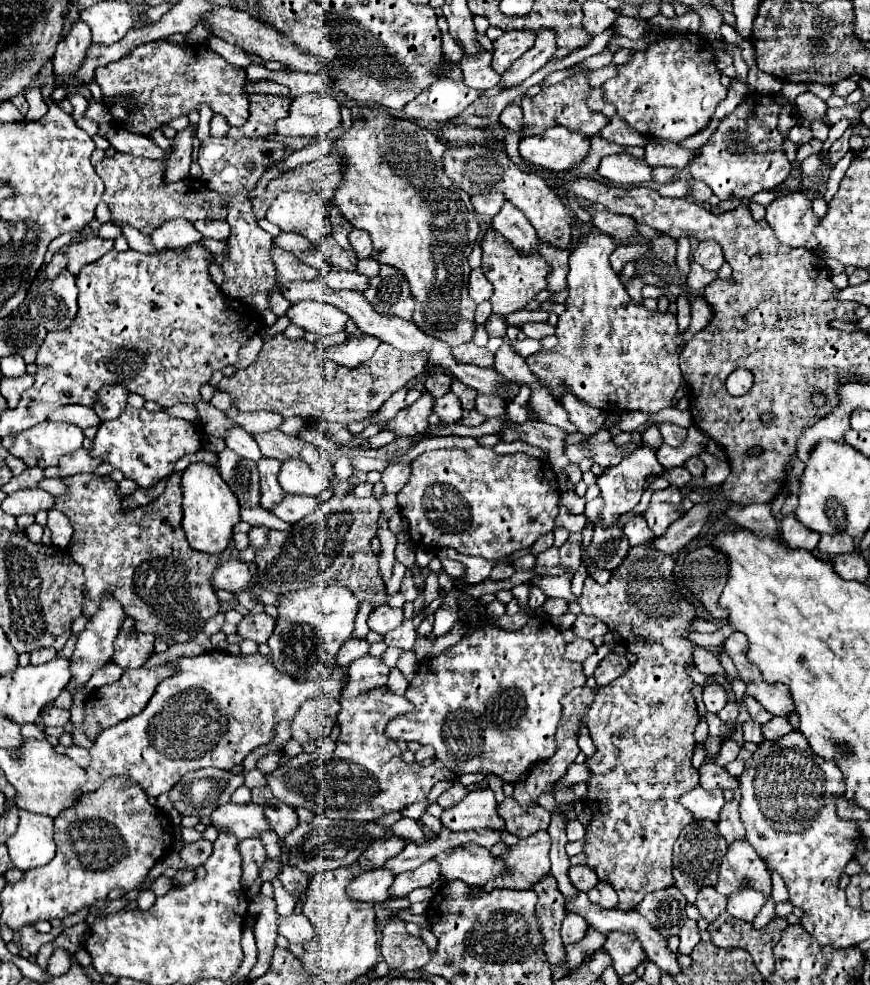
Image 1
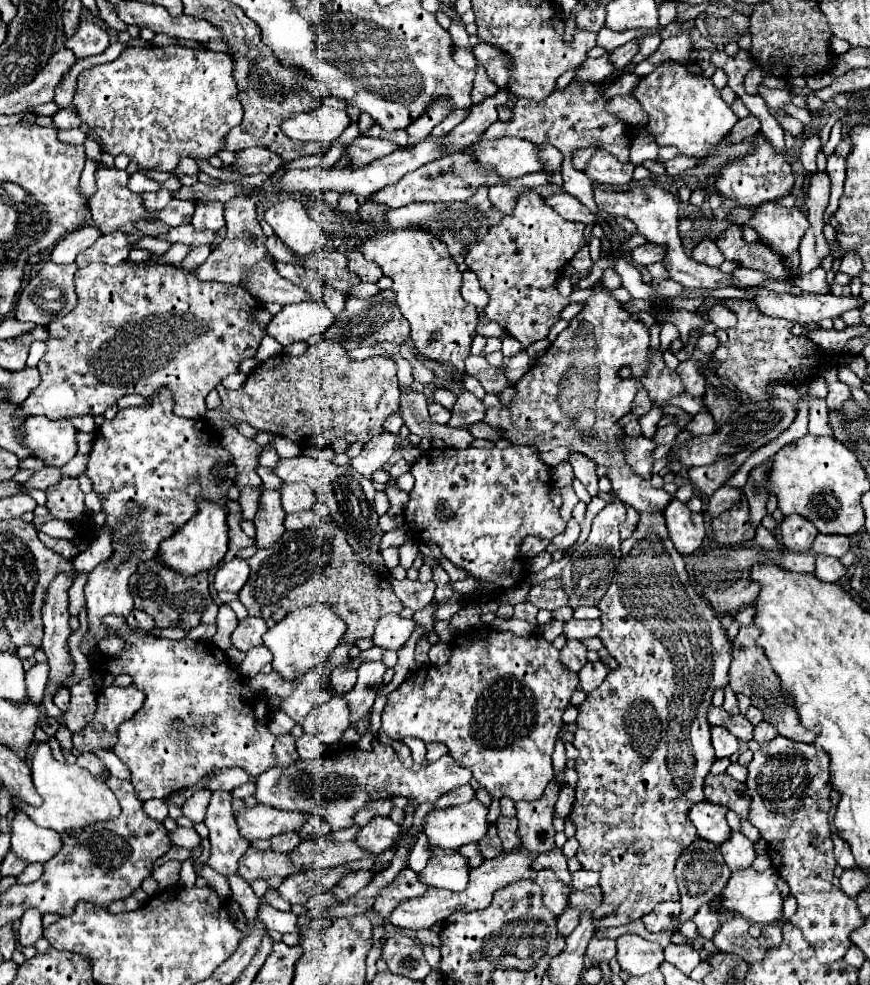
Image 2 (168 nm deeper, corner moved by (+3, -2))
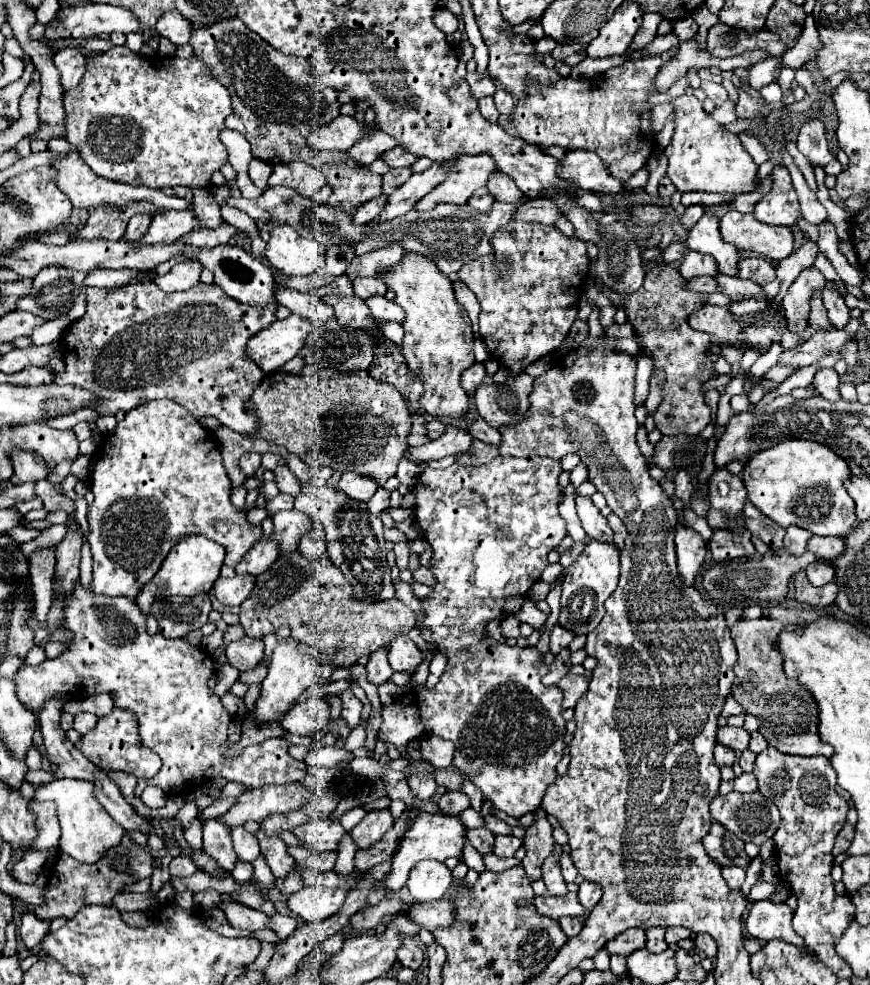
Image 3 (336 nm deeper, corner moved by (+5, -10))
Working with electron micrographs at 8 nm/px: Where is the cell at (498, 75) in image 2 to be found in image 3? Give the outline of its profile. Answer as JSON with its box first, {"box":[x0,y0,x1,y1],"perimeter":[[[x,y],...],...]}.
{"box":[466,73,496,99],"perimeter":[[[468,73],[468,75],[466,75],[466,81],[468,81],[468,85],[470,85],[472,97],[476,97],[476,99],[494,95],[494,91],[496,91],[494,81],[488,79],[488,77],[480,77],[480,73]]]}

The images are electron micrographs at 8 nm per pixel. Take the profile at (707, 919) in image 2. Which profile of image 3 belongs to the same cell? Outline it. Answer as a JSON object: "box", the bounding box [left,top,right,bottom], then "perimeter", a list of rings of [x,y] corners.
{"box":[696,935,718,959],"perimeter":[[[696,935],[696,947],[710,959],[716,957],[718,949],[716,949],[716,943],[710,939],[710,935]]]}

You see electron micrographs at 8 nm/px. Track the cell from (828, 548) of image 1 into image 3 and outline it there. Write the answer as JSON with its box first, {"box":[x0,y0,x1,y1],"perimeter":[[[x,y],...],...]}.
{"box":[808,535,844,561],"perimeter":[[[814,535],[808,541],[808,551],[812,551],[814,555],[818,555],[824,561],[838,557],[842,553],[842,549],[844,549],[842,537],[818,537],[818,535]]]}

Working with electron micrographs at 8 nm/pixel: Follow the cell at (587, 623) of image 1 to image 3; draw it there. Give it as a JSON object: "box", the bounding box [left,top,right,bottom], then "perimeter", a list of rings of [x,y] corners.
{"box":[550,625,574,655],"perimeter":[[[556,625],[554,629],[552,629],[552,633],[550,633],[550,651],[554,653],[554,655],[558,655],[562,649],[566,649],[568,647],[568,643],[574,639],[574,635],[570,633],[570,631],[566,631],[566,629],[562,629],[560,625]]]}

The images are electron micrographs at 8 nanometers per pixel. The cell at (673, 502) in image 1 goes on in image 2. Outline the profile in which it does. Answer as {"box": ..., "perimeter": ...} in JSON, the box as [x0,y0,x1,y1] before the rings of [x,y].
{"box":[664,499,704,555],"perimeter":[[[672,499],[664,509],[664,521],[670,541],[682,555],[692,553],[700,547],[704,539],[702,513],[692,513],[686,503]]]}

